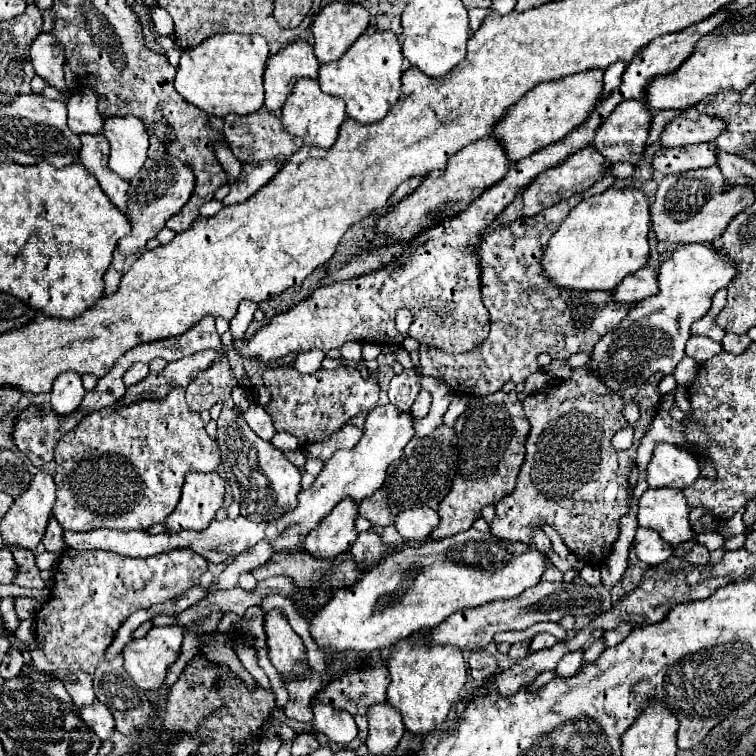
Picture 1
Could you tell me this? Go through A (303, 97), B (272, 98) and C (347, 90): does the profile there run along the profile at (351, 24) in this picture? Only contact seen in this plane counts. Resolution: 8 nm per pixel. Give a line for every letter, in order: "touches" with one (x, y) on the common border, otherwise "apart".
A: apart
B: touches (314, 53)
C: touches (346, 49)

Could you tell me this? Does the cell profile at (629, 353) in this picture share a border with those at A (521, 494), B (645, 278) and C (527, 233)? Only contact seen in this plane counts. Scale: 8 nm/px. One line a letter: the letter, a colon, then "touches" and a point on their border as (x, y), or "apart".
A: touches (622, 388)
B: touches (658, 287)
C: touches (616, 325)

